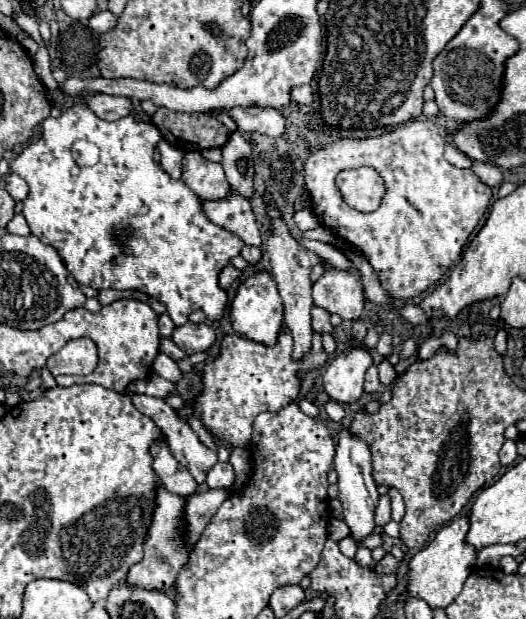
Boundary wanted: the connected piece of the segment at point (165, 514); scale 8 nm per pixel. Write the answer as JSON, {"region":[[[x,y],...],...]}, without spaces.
{"region":[[[163,484],[155,486],[155,512],[153,512],[153,520],[151,520],[151,526],[147,532],[147,540],[143,544],[145,556],[141,562],[131,566],[131,570],[127,574],[127,582],[139,584],[141,588],[155,588],[161,592],[175,588],[175,580],[177,580],[179,572],[183,570],[183,566],[187,564],[189,554],[193,550],[193,546],[185,538],[185,528],[181,524],[183,508],[185,508],[183,496],[169,492]]]}

